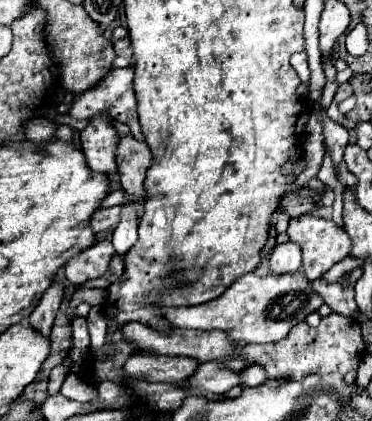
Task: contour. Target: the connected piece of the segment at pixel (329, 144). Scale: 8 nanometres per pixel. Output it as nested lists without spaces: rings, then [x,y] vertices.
[[[318,113],[322,117],[322,125],[324,125],[324,137],[326,137],[326,149],[332,153],[334,165],[338,167],[338,163],[342,161],[344,149],[348,145],[348,129],[334,123],[326,113]]]

